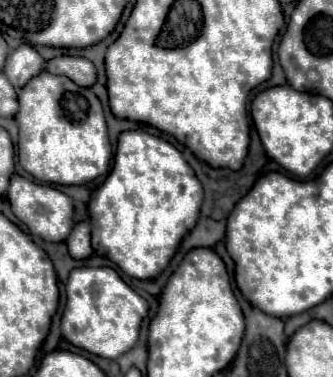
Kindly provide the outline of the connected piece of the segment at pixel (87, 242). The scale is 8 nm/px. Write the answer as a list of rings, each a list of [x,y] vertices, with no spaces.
[[[79,222],[75,224],[73,232],[67,238],[67,246],[69,246],[69,254],[77,260],[85,260],[93,254],[91,248],[91,228],[87,222]]]

